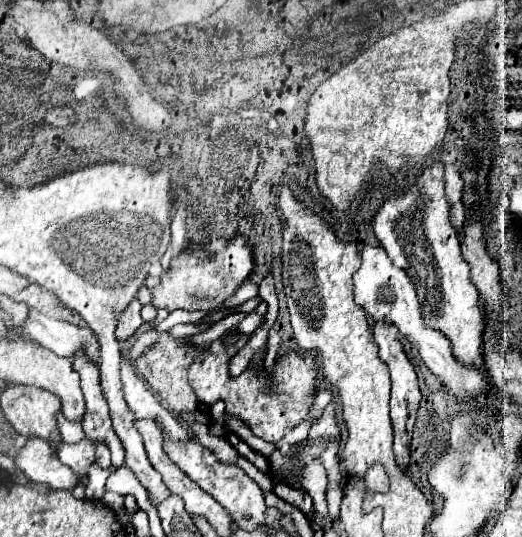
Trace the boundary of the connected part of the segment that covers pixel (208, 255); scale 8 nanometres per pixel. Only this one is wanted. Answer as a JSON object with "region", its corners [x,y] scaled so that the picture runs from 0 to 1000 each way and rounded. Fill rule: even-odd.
{"region":[[[450,439],[443,447],[408,443],[393,458],[393,466],[370,458],[335,477],[328,503],[312,510],[305,536],[293,540],[293,570],[320,574],[324,581],[339,574],[404,577],[462,533],[462,525],[481,510],[481,499],[485,499],[485,480],[481,480],[481,462],[469,454],[469,443],[462,439]]]}

